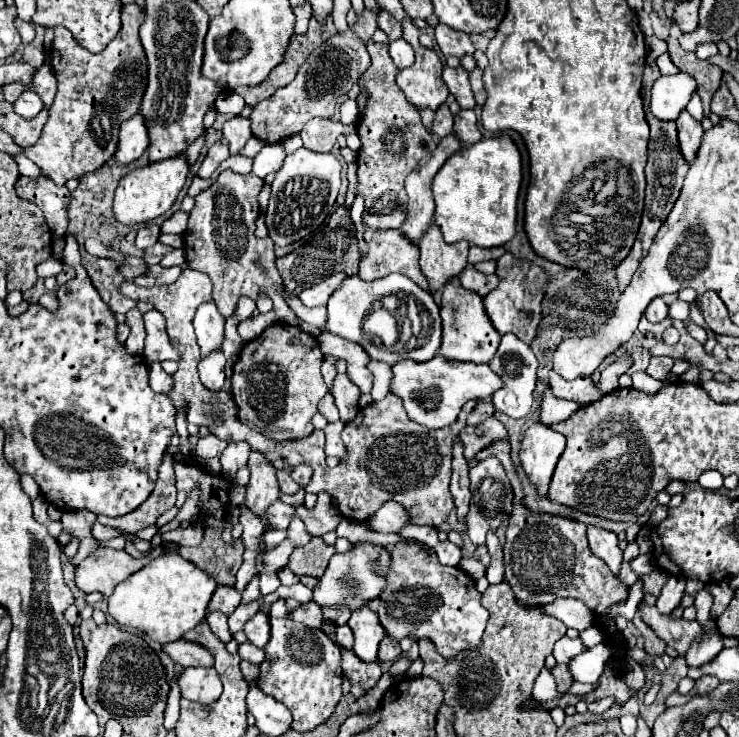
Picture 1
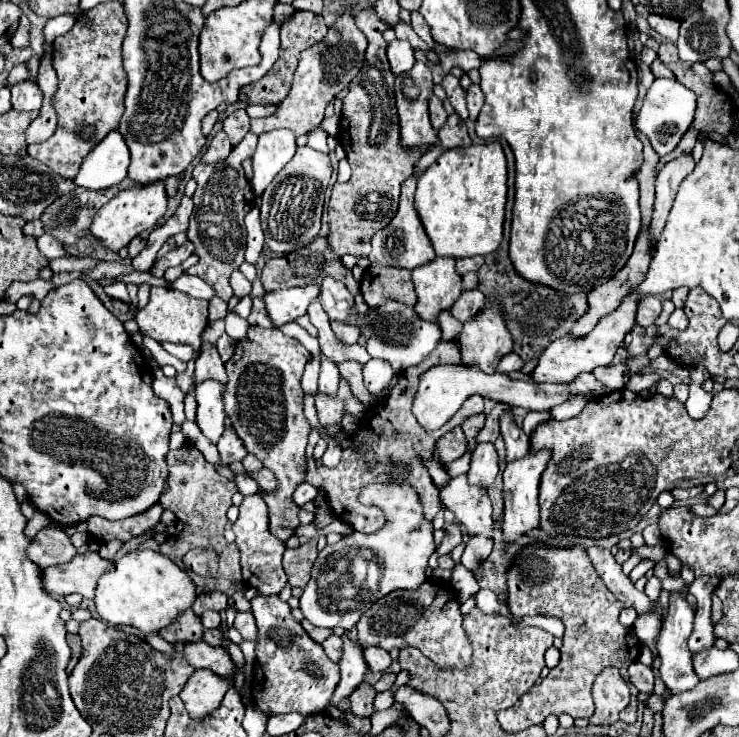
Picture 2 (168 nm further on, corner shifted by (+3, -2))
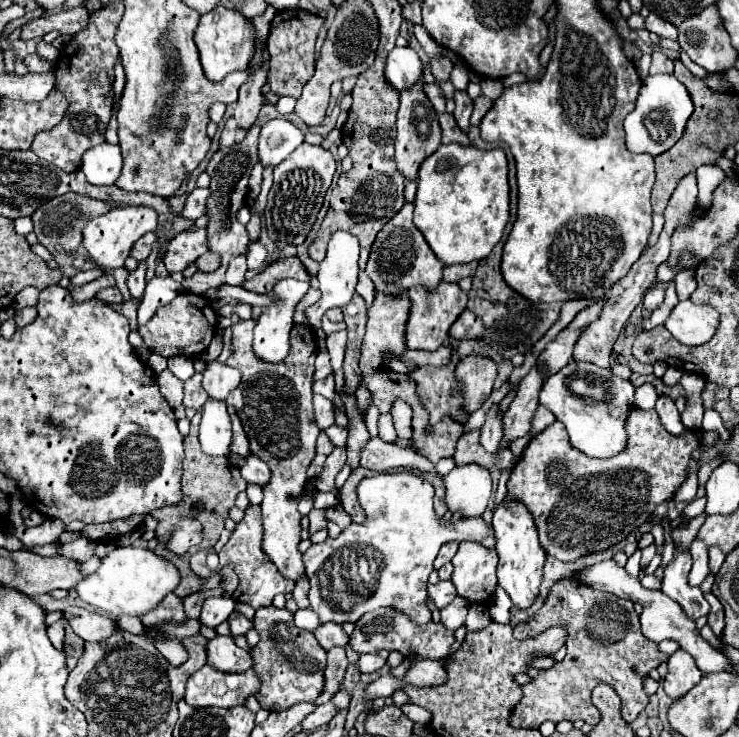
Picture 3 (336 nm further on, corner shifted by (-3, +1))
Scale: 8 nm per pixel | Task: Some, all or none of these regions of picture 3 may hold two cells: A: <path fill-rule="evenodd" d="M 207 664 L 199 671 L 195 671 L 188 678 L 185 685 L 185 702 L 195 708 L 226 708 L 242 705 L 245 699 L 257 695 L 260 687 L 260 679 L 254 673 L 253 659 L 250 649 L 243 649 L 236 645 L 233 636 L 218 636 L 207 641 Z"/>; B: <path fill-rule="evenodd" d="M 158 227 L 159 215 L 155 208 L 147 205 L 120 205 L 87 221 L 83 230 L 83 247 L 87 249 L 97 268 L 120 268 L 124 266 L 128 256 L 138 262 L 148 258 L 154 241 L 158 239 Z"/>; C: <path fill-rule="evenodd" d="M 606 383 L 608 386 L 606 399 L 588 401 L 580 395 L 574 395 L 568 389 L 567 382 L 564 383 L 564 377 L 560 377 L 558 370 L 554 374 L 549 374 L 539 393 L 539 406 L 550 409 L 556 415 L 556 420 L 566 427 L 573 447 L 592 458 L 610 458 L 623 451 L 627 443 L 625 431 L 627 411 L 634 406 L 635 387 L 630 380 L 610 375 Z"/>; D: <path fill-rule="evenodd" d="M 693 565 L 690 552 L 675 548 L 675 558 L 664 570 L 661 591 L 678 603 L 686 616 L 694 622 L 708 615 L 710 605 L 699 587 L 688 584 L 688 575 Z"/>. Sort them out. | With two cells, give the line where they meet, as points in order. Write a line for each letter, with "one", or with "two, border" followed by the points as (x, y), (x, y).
A: two, border (206, 664), (224, 672), (243, 673), (248, 669), (252, 670)
B: two, border (156, 233), (154, 231), (146, 232), (131, 247), (130, 255)
C: one
D: one

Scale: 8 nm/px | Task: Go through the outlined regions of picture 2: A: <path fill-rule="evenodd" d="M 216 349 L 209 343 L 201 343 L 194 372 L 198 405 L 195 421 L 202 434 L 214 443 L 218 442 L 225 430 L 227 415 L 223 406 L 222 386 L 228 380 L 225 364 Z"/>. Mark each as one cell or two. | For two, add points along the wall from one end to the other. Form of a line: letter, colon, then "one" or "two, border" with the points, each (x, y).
A: two, border (195, 385), (205, 379), (214, 379), (221, 386)

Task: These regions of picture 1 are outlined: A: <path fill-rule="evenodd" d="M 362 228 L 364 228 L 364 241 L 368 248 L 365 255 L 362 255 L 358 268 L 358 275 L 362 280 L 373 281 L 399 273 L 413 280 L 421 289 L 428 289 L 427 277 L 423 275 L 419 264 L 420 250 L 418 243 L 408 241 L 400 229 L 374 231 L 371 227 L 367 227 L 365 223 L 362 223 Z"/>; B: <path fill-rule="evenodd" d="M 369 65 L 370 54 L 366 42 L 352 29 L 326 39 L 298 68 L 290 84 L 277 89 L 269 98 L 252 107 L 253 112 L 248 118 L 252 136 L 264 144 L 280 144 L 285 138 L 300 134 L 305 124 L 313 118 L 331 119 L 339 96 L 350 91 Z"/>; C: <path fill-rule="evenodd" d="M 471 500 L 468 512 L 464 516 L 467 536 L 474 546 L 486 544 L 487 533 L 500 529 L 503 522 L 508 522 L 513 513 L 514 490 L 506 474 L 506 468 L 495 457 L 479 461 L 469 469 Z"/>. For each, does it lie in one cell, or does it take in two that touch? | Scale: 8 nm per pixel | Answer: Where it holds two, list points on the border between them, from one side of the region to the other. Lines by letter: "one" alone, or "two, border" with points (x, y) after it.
A: one
B: one
C: one

